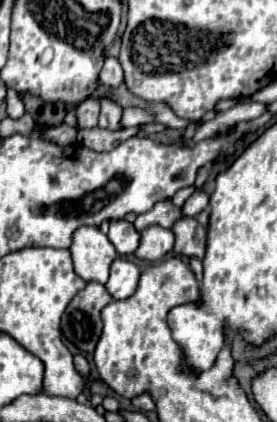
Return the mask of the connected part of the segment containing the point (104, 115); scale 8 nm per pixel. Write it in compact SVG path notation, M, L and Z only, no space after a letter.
M101 96L97 98L101 104L101 116L99 116L99 128L109 128L109 130L119 130L119 118L123 108L115 104L113 100Z

